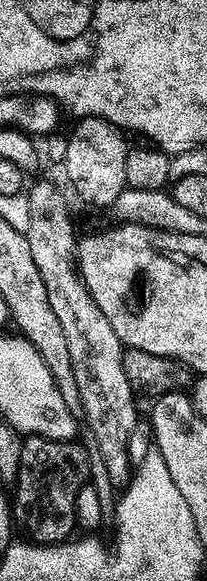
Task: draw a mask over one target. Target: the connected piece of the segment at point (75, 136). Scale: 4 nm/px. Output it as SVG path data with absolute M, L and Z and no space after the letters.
M82 117L75 124L75 129L68 134L68 145L66 159L63 164L63 170L66 171L67 177L74 189L74 191L87 203L95 207L103 207L103 209L110 208L110 206L116 201L117 197L120 196L122 191L127 187L126 186L126 157L129 154L129 143L126 143L125 137L126 134L120 130L116 125L113 125L111 122L104 120L101 117Z

